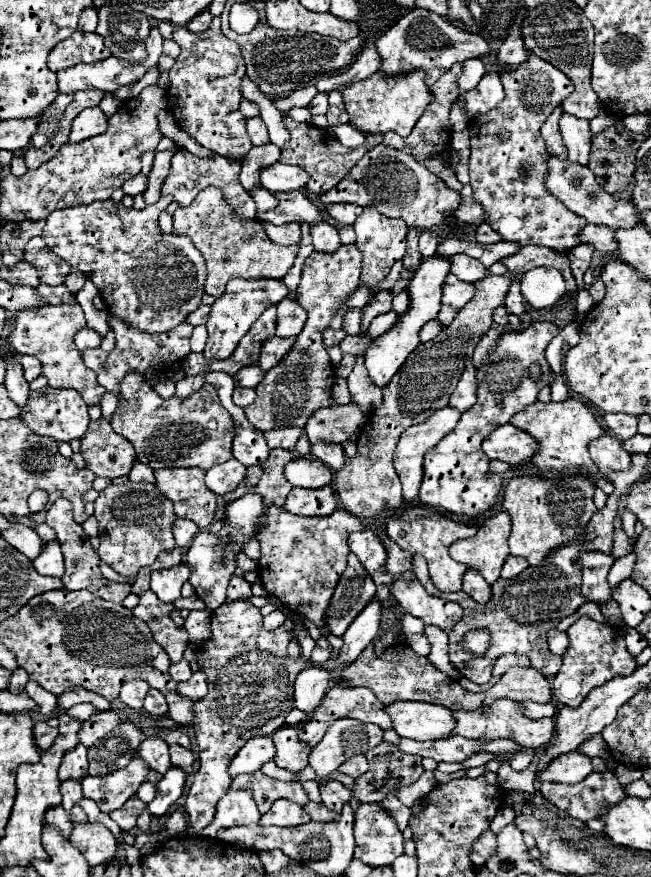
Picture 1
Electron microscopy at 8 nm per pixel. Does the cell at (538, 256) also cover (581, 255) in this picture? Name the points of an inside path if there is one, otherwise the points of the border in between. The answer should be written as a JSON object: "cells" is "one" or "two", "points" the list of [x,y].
{"cells":"two","points":[[567,253],[568,258],[570,260],[572,276],[575,278],[578,289]]}

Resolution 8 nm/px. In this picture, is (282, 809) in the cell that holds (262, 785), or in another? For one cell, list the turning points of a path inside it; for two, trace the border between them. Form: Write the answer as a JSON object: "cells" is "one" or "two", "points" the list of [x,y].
{"cells":"two","points":[[262,815],[266,814],[271,809],[271,806],[273,806],[273,804],[280,799],[290,800],[291,802],[299,804],[299,806],[303,807]]}

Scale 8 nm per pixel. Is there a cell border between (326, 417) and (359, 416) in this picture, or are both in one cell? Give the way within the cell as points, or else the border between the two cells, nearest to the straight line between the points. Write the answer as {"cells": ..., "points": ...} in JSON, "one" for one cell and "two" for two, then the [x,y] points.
{"cells":"one","points":[[342,413]]}

